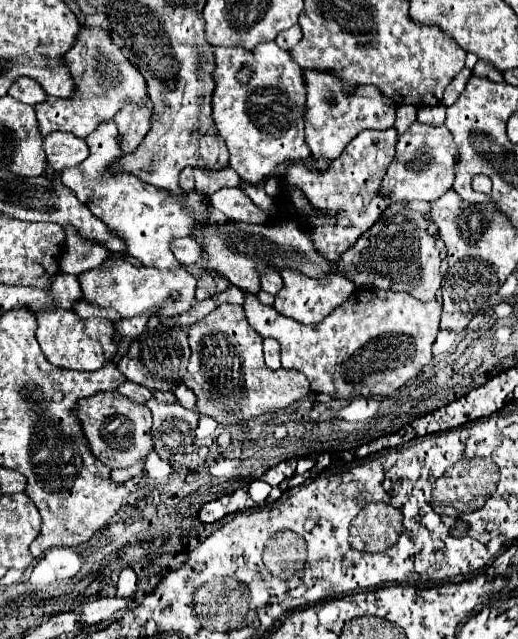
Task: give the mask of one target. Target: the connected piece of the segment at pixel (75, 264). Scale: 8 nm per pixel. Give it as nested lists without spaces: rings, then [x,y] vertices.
[[[65,228],[67,242],[65,242],[65,254],[61,258],[61,270],[73,276],[83,274],[83,270],[97,268],[105,258],[111,254],[109,250],[101,246],[93,246],[87,240],[79,238],[79,234],[71,228]]]

